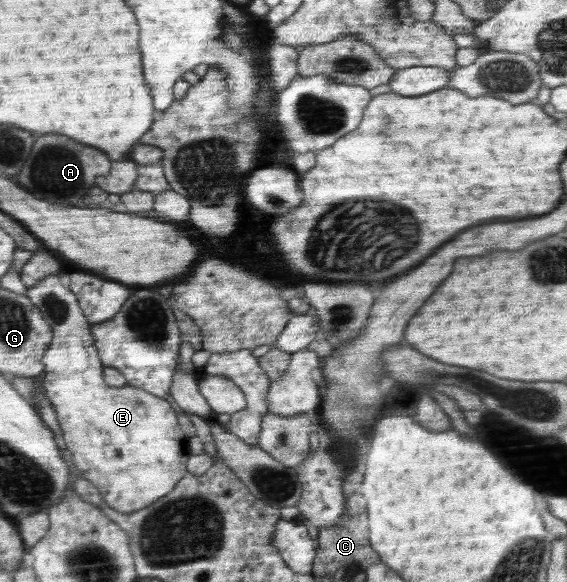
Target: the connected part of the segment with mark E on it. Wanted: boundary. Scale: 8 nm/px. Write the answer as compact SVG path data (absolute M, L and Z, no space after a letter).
M57 275L47 276L35 286L27 288L26 295L34 301L41 316L52 327L53 341L42 359L45 370L42 385L45 395L55 407L55 416L63 431L65 446L80 472L80 478L92 482L107 506L120 513L137 512L147 504L167 496L188 473L186 466L191 456L188 438L179 427L177 413L165 399L145 390L130 385L114 388L104 382L104 364L98 358L93 335L90 334L91 325L86 321L75 294L65 280Z

